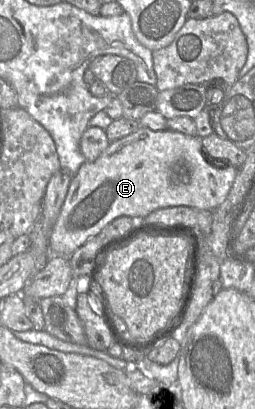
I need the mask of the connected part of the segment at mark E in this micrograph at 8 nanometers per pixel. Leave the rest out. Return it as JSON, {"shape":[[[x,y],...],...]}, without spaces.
{"shape":[[[140,126],[135,132],[121,138],[110,142],[107,149],[93,162],[86,161],[80,167],[75,176],[72,177],[69,189],[62,205],[60,214],[57,221],[53,227],[50,236],[50,257],[52,255],[57,255],[58,257],[70,257],[79,247],[84,245],[90,238],[98,236],[101,231],[114,219],[120,216],[129,216],[135,220],[144,219],[147,215],[160,208],[174,207],[174,206],[188,206],[201,210],[216,210],[226,199],[235,177],[238,173],[237,168],[228,165],[228,161],[223,161],[226,166],[223,169],[216,168],[210,165],[202,155],[202,138],[199,136],[189,136],[178,131],[173,131],[170,129],[162,131],[153,131],[147,127]]]}

